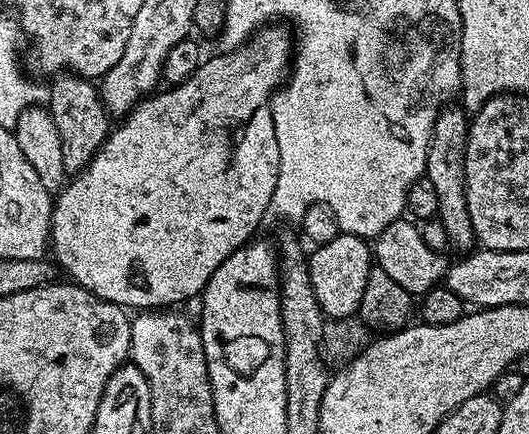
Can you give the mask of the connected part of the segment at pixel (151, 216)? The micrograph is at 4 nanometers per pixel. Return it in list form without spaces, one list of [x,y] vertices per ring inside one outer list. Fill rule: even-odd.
[[[269,24],[264,28],[257,31],[249,41],[244,42],[242,46],[237,47],[236,50],[228,52],[217,52],[214,58],[206,57],[202,61],[200,68],[191,75],[185,82],[180,82],[178,86],[169,86],[168,88],[162,89],[160,92],[154,93],[152,96],[146,96],[133,107],[132,111],[120,119],[121,126],[114,125],[110,129],[109,135],[105,137],[105,143],[102,144],[100,152],[95,155],[89,162],[88,166],[81,171],[80,174],[70,177],[65,187],[62,188],[60,194],[56,195],[53,203],[53,223],[49,229],[49,237],[51,239],[51,254],[55,259],[56,265],[60,267],[62,271],[65,270],[70,274],[68,277],[72,279],[76,285],[81,286],[85,290],[89,290],[95,296],[99,296],[103,300],[113,302],[117,306],[124,306],[126,308],[132,308],[134,311],[145,312],[150,308],[173,308],[178,304],[184,304],[189,298],[196,298],[200,295],[201,291],[204,290],[207,280],[215,272],[215,268],[219,268],[219,264],[223,264],[223,260],[227,260],[227,256],[231,256],[231,252],[235,252],[240,246],[244,246],[246,242],[250,241],[254,237],[253,234],[257,230],[257,225],[265,218],[265,213],[270,213],[273,205],[273,193],[277,187],[277,177],[279,176],[279,152],[277,151],[277,141],[275,140],[275,124],[273,123],[273,96],[277,93],[279,87],[284,83],[287,77],[287,71],[291,66],[291,55],[295,50],[295,42],[291,37],[290,31],[281,24]]]

